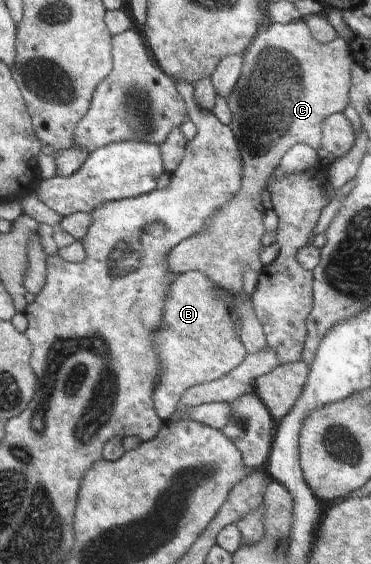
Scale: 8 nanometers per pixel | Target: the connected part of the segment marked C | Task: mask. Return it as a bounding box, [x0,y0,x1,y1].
[168,20,355,295]

